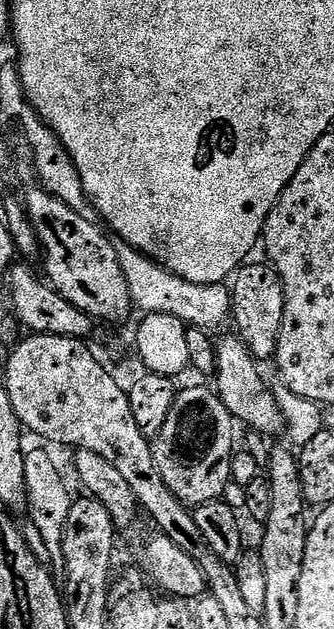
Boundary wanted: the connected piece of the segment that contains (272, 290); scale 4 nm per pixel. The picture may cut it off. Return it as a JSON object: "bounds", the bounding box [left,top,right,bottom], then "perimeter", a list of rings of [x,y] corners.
{"bounds":[232,263,284,361],"perimeter":[[[247,263],[232,280],[232,324],[239,328],[240,338],[255,361],[273,361],[278,354],[278,339],[284,322],[284,286],[269,263]]]}

